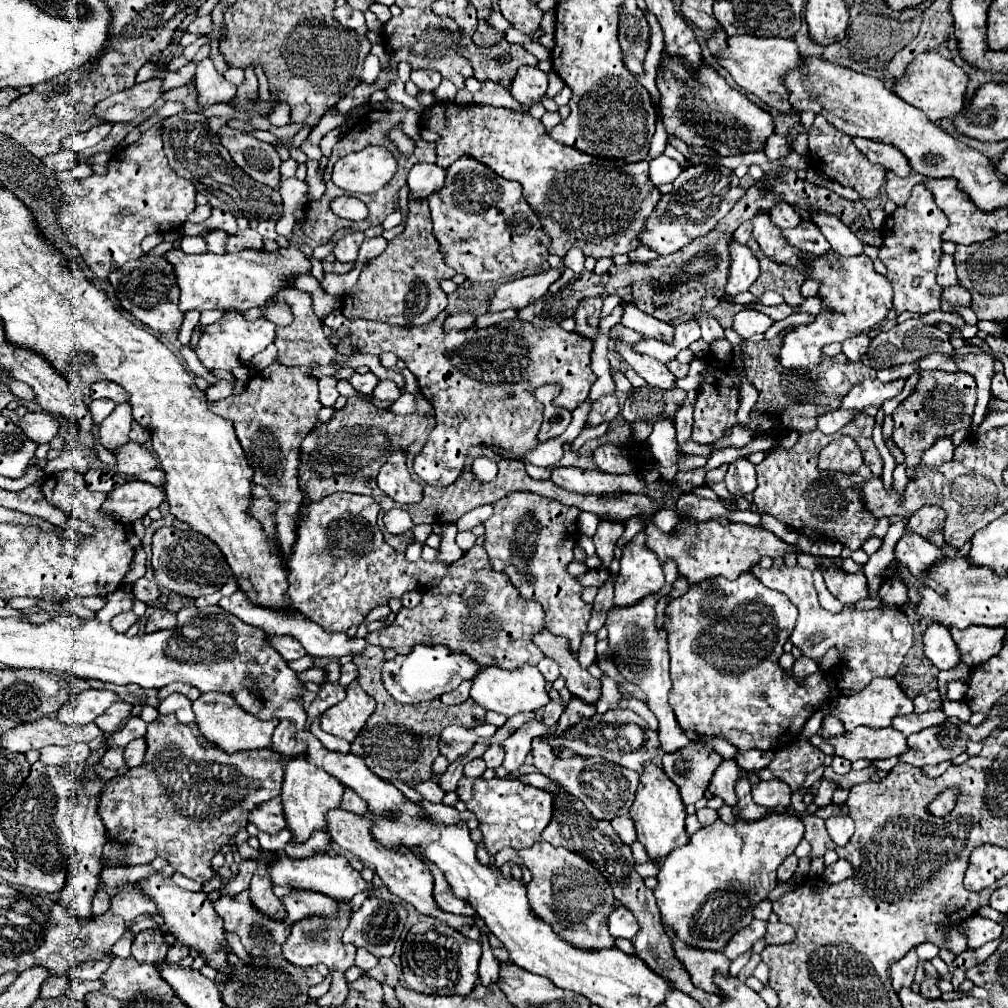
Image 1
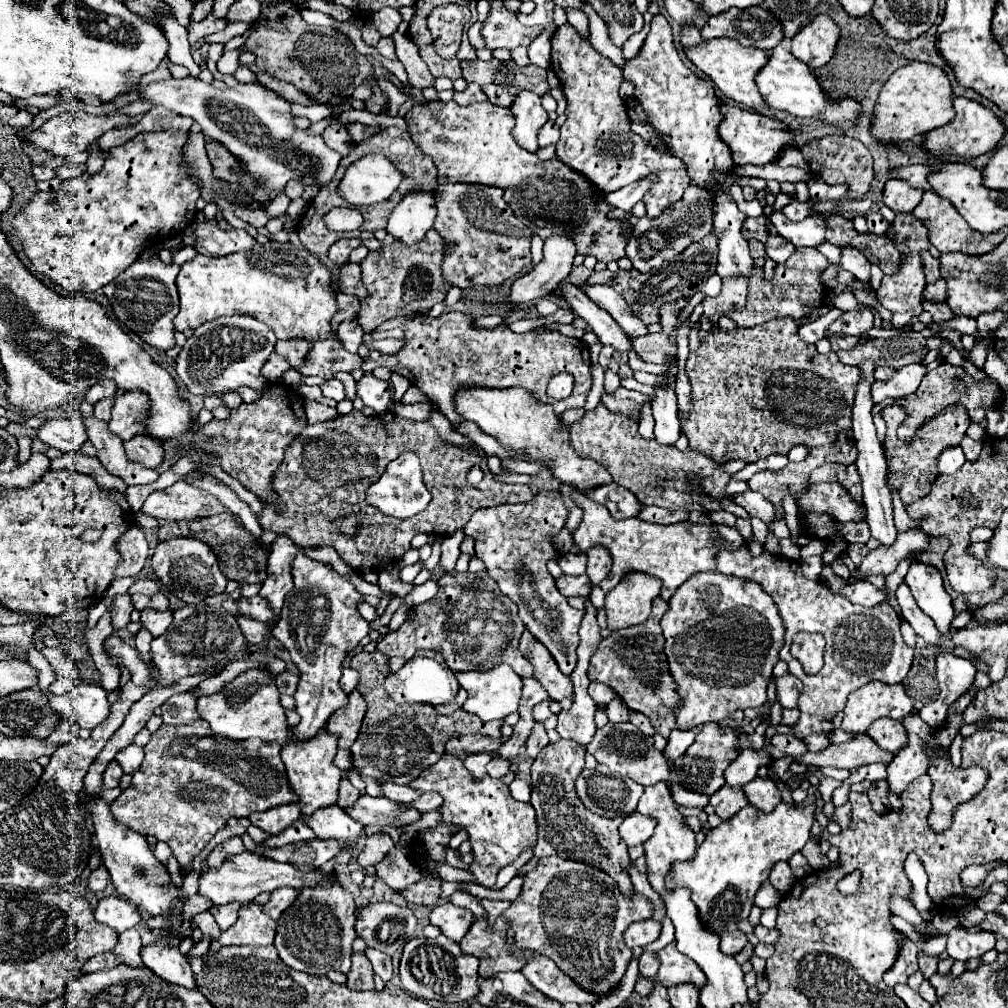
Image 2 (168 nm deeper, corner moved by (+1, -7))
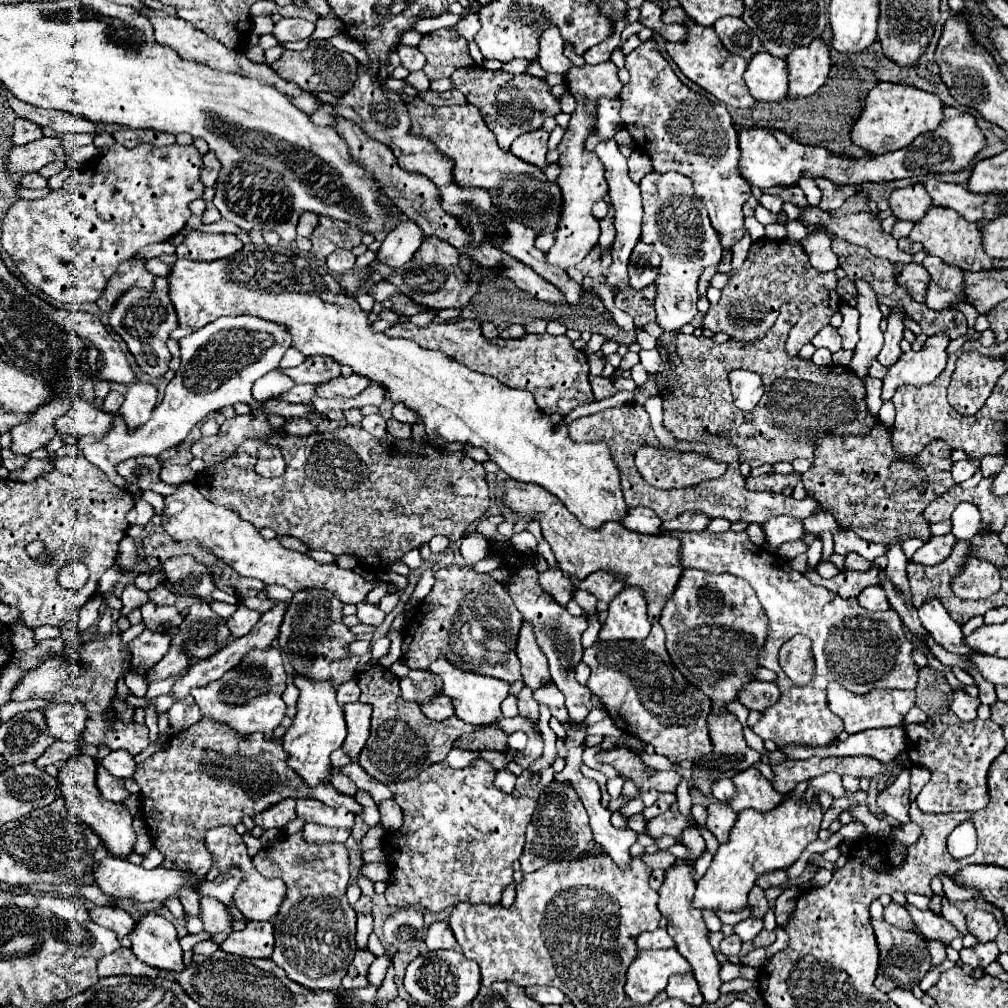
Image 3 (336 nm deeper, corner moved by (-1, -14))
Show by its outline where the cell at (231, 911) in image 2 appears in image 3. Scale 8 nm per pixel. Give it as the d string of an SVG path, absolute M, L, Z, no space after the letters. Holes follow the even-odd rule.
M199 898L199 912L203 930L215 934L215 932L227 932L231 934L231 916L225 910L225 904L221 904L215 898Z

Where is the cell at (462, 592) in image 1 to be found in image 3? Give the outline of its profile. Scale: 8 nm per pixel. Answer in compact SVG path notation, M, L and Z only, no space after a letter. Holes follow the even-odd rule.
M471 566L443 568L435 572L435 584L431 592L421 602L421 608L415 620L411 620L405 628L403 658L411 670L425 670L441 652L449 662L457 664L463 670L493 676L511 684L515 680L521 680L519 660L515 654L521 622L523 622L523 616L521 612L517 612L513 600L509 600L509 594L505 592L505 586L501 582L493 580L489 574L477 574Z

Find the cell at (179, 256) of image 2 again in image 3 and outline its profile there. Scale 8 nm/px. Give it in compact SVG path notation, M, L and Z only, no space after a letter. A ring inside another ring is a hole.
M159 258L145 260L145 270L151 272L153 276L167 276L169 274L169 266L165 262L161 262Z

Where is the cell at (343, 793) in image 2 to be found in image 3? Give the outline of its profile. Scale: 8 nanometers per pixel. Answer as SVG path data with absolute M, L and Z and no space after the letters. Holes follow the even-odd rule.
M333 772L333 776L331 776L331 784L333 784L341 794L353 796L353 794L357 792L355 782L351 782L347 776L341 776L341 774L337 774L337 772Z

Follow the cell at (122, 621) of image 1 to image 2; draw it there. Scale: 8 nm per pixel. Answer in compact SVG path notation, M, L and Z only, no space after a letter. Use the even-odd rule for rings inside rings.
M121 595L113 603L113 629L115 631L119 631L119 629L123 629L123 627L127 627L131 623L133 607L131 607L129 601L131 601L129 595Z

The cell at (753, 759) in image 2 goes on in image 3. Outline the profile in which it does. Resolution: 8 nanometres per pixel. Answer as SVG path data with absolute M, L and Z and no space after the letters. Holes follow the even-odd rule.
M729 778L717 780L717 784L713 784L713 788L711 788L711 796L717 798L719 802L727 802L735 796L735 784Z

